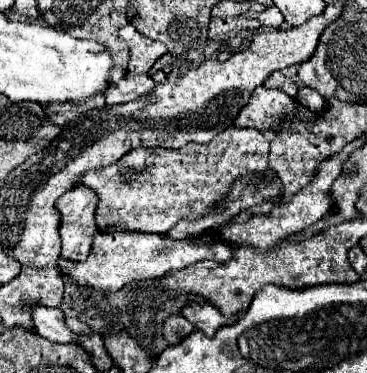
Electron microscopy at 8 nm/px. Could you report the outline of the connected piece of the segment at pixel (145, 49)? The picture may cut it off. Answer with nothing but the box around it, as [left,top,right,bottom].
[119,24,167,74]

